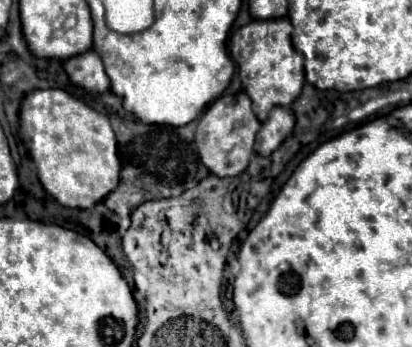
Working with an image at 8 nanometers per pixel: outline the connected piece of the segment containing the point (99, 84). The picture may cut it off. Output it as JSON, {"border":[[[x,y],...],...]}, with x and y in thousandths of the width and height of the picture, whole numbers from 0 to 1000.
{"border":[[[214,141],[214,147],[155,176],[155,199],[160,199],[165,222],[209,262],[252,268],[267,251],[248,170],[238,164],[238,153],[228,153],[228,141]]]}

